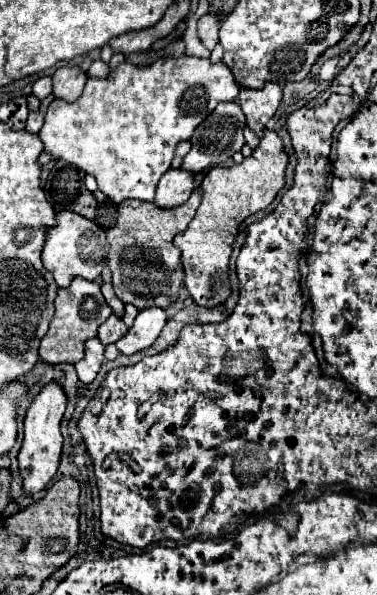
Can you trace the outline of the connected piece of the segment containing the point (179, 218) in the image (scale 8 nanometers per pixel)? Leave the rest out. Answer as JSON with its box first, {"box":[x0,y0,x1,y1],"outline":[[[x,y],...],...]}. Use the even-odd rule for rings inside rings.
{"box":[107,185,202,310],"outline":[[[199,185],[189,200],[175,208],[159,208],[153,202],[125,200],[117,206],[117,224],[107,230],[109,250],[109,268],[113,272],[113,288],[121,302],[133,304],[139,310],[159,306],[167,308],[179,298],[183,286],[183,266],[181,250],[173,246],[173,236],[189,226],[201,203],[202,189]]]}

